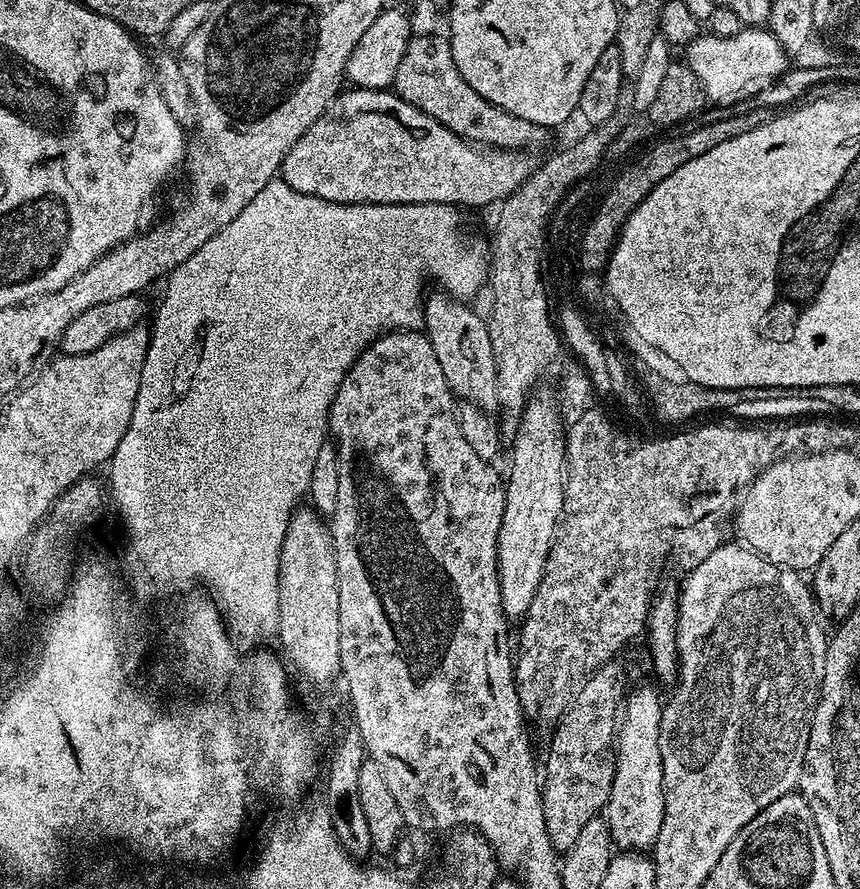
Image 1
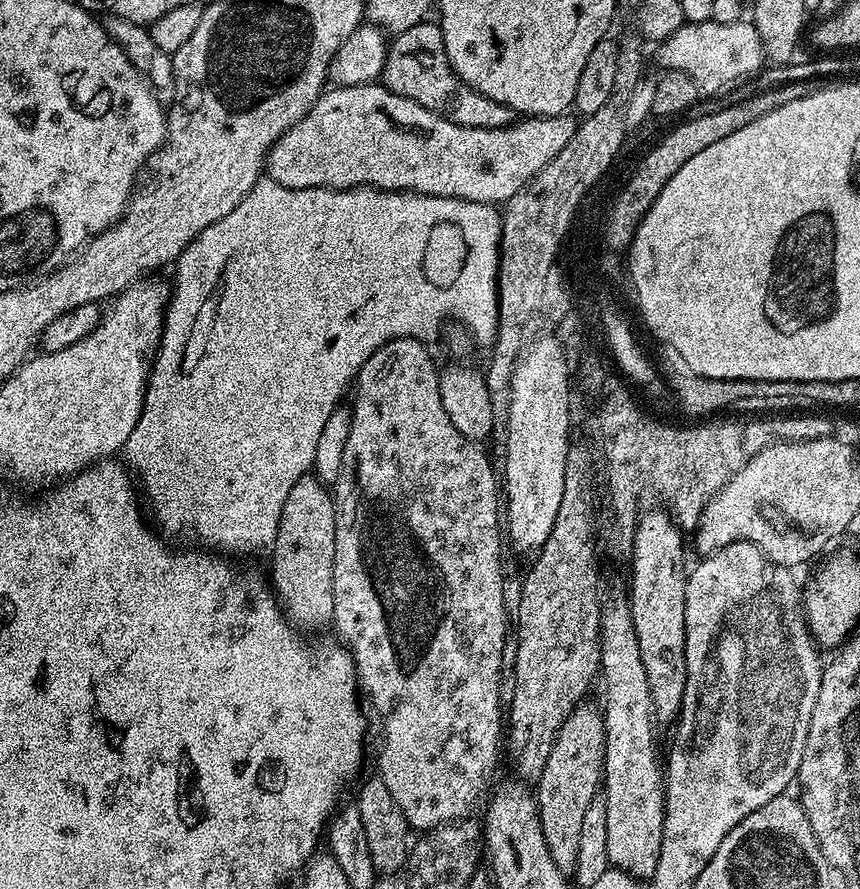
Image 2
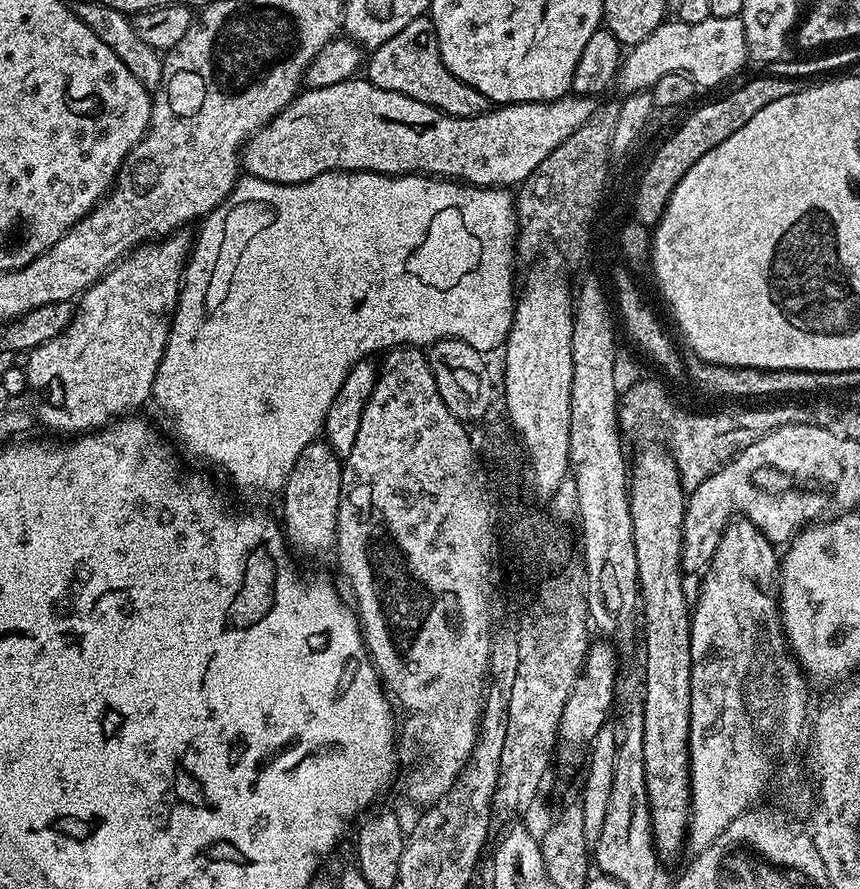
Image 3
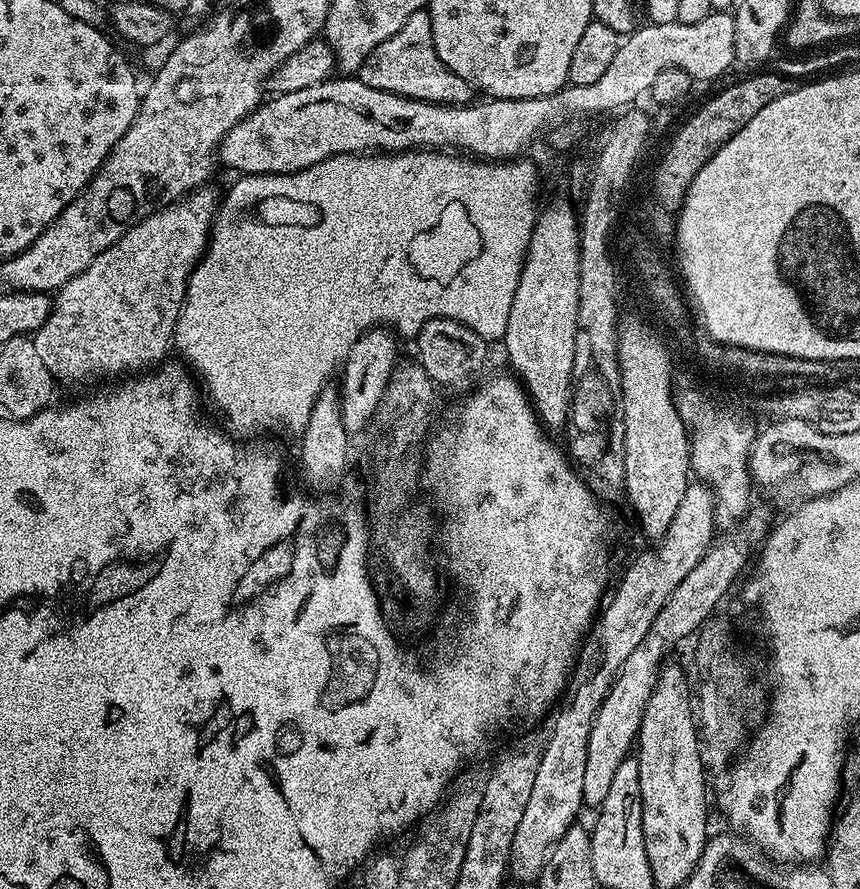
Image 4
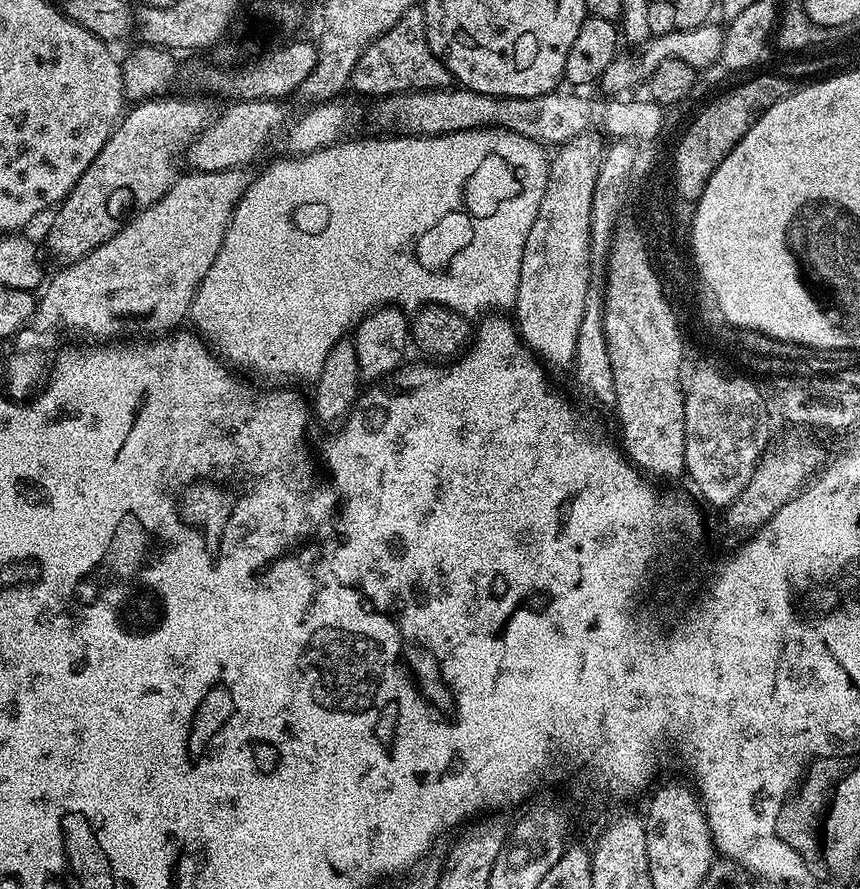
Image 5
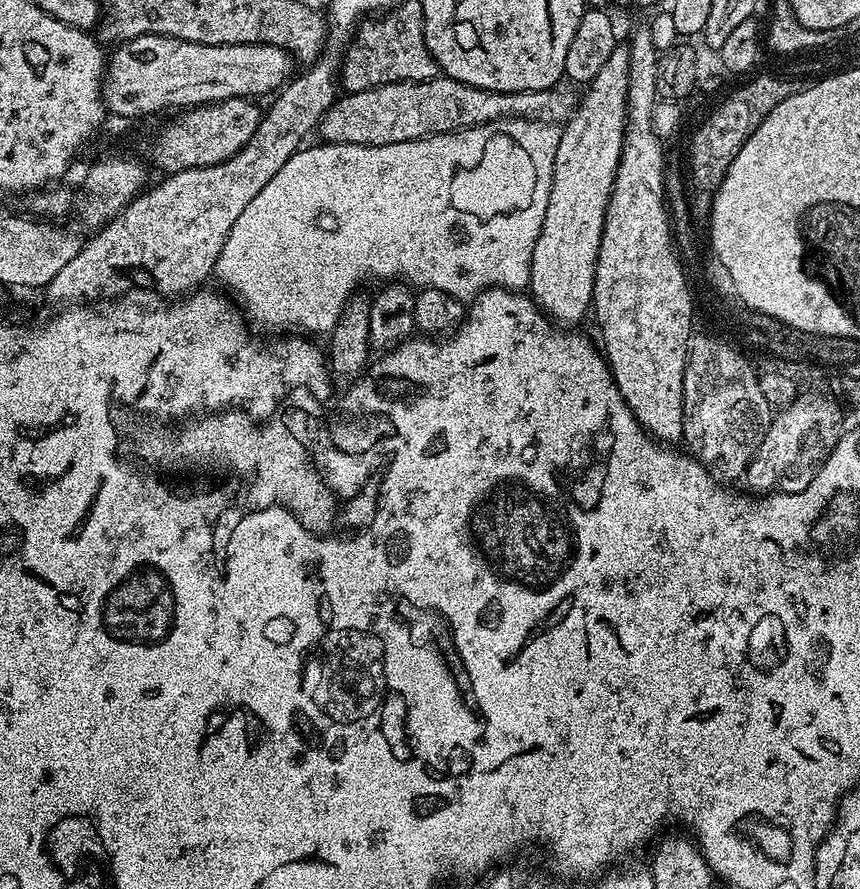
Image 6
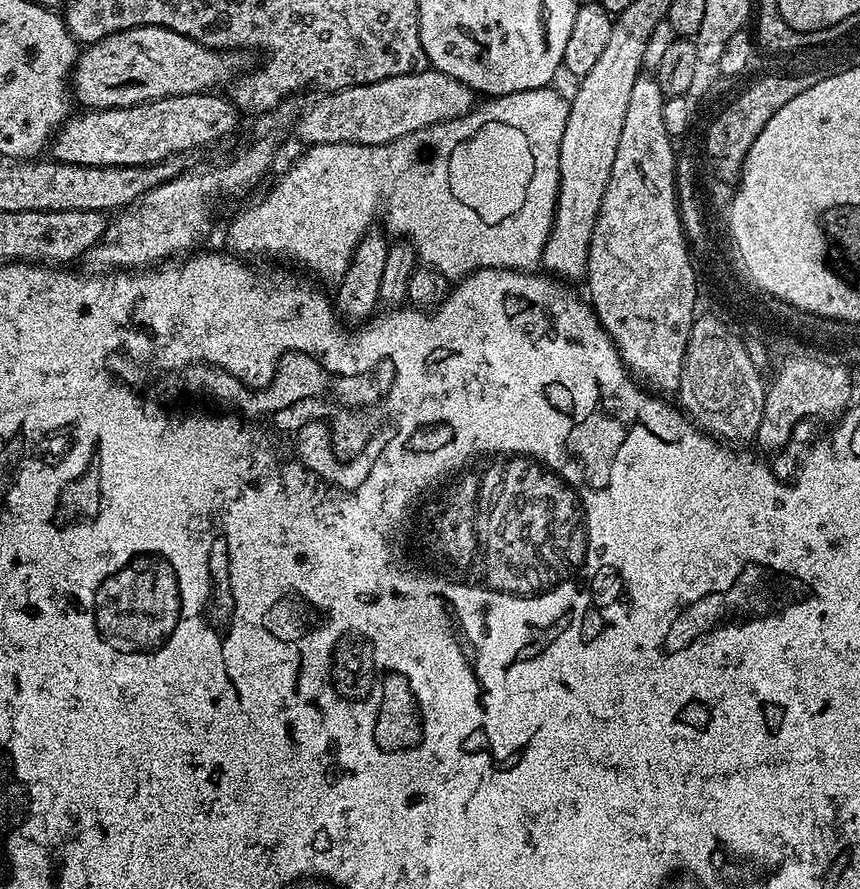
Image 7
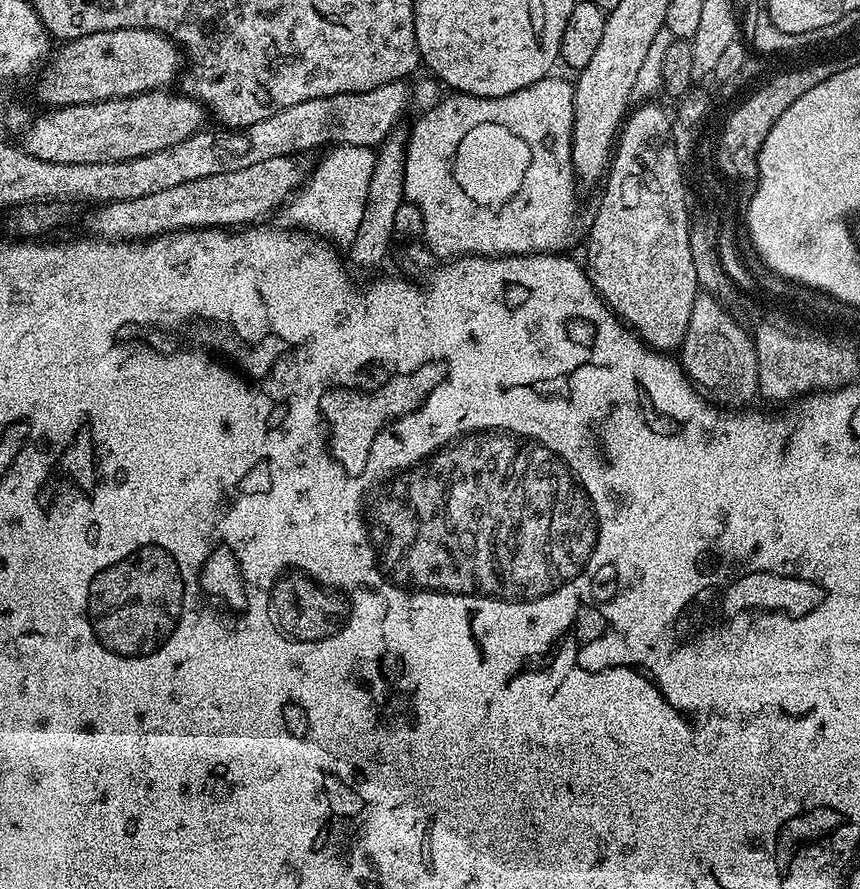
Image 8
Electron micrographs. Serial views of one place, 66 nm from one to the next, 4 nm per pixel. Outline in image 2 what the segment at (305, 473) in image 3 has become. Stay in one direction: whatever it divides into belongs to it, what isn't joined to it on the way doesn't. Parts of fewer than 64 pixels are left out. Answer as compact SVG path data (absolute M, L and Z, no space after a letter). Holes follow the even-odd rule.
M305 474L294 482L290 494L286 494L286 506L282 506L276 538L270 545L271 587L289 621L301 629L316 628L333 619L335 537L336 502L333 493L315 475Z

